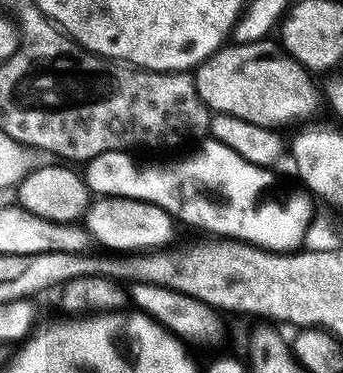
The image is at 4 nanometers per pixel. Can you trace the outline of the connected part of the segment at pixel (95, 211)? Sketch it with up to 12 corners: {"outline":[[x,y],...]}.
{"outline":[[99,196],[85,228],[111,252],[151,252],[175,238],[157,204]]}

